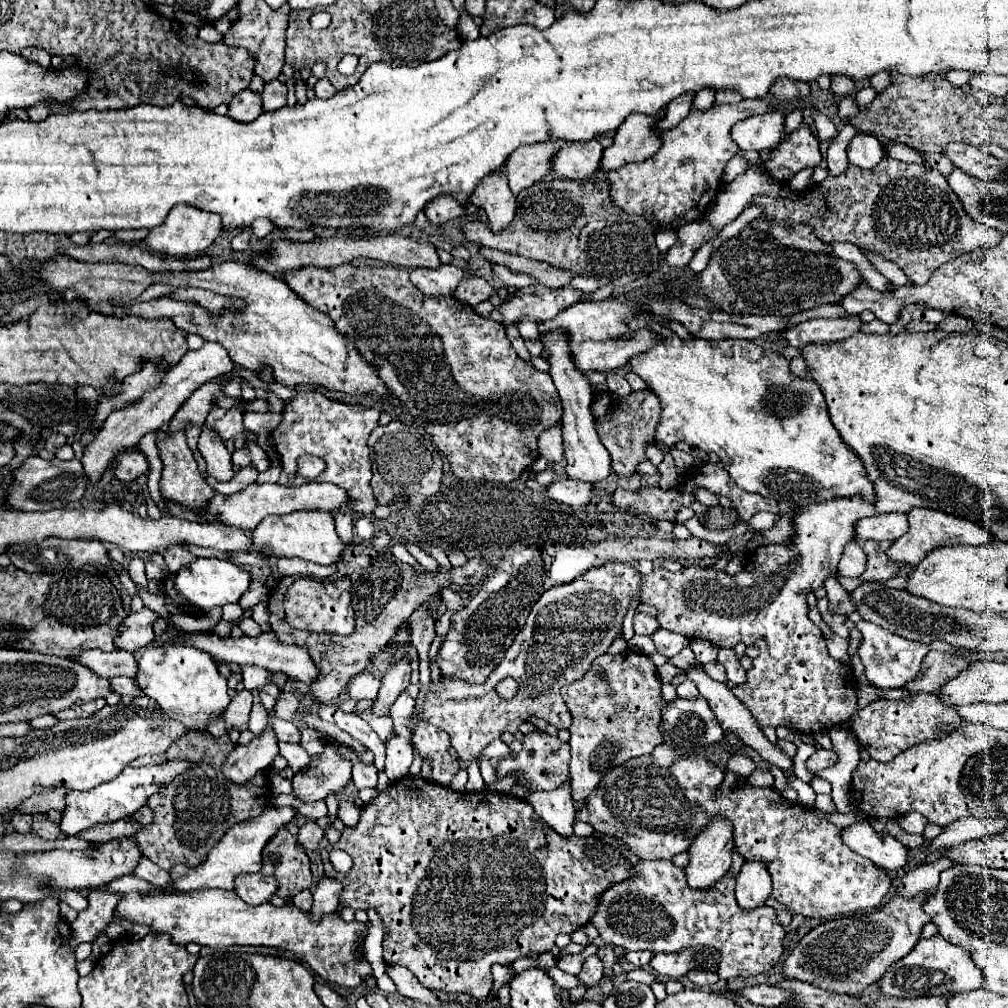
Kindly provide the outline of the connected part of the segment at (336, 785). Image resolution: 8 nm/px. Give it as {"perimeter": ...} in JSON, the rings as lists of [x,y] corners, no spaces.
{"perimeter":[[[328,740],[328,746],[322,754],[312,756],[308,772],[300,772],[292,778],[294,794],[308,800],[324,800],[328,794],[338,794],[352,776],[352,764],[344,756],[336,754],[338,742]]]}

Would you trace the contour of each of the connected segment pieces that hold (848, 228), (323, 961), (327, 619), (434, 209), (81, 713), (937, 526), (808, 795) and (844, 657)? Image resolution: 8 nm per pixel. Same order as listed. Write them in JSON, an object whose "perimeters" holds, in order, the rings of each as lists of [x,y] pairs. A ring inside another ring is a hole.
{"perimeters":[[[[886,156],[876,168],[862,170],[858,166],[848,166],[844,174],[830,176],[824,182],[800,192],[794,198],[772,198],[772,196],[756,196],[754,206],[762,208],[760,218],[772,224],[810,224],[818,240],[826,244],[834,242],[850,242],[860,250],[872,250],[884,256],[886,260],[898,264],[912,284],[926,284],[928,278],[946,262],[950,262],[958,252],[970,252],[978,246],[994,246],[1002,238],[1002,232],[990,230],[984,224],[972,220],[958,196],[948,186],[946,178],[924,164],[908,164]]],[[[198,890],[198,892],[168,892],[148,896],[124,896],[118,902],[116,914],[138,924],[152,926],[158,934],[170,934],[174,942],[196,942],[220,950],[232,944],[250,946],[278,946],[294,952],[326,982],[356,988],[364,984],[366,976],[372,976],[372,966],[366,960],[362,944],[368,936],[370,922],[346,922],[338,912],[324,914],[318,922],[310,912],[294,908],[292,902],[274,906],[262,902],[248,906],[230,890]]],[[[342,576],[332,582],[316,578],[298,578],[284,596],[286,620],[290,626],[308,630],[308,632],[326,632],[326,634],[352,634],[354,632],[354,610],[350,596],[352,582],[348,576]]],[[[438,196],[426,204],[424,214],[432,224],[444,224],[448,220],[462,216],[464,208],[452,196]]],[[[104,700],[82,702],[82,704],[74,704],[74,708],[68,708],[66,712],[60,712],[60,714],[56,714],[56,716],[58,716],[60,720],[66,720],[66,718],[88,718],[88,716],[96,714],[102,706],[104,706]]],[[[914,508],[910,514],[908,514],[908,522],[910,522],[910,528],[904,536],[900,536],[898,540],[892,542],[892,546],[886,550],[886,554],[890,556],[890,560],[896,560],[900,566],[912,566],[916,568],[922,558],[938,548],[938,546],[952,546],[952,544],[974,544],[974,546],[980,546],[980,544],[986,544],[990,542],[990,534],[988,530],[984,530],[982,526],[978,524],[972,524],[968,520],[962,520],[962,518],[956,518],[952,514],[944,514],[944,512],[938,512],[938,510],[928,510],[928,508]]],[[[789,778],[788,785],[798,792],[798,804],[804,804],[806,808],[808,808],[808,806],[814,806],[816,792],[812,790],[809,784],[802,780],[798,780],[798,778]]],[[[820,624],[820,628],[822,628],[824,638],[826,638],[826,642],[828,642],[828,652],[830,652],[830,656],[832,656],[834,660],[838,660],[838,662],[850,666],[850,658],[848,658],[848,654],[846,654],[846,650],[848,650],[848,642],[842,640],[842,638],[838,638],[838,636],[830,630],[830,626]]]]}

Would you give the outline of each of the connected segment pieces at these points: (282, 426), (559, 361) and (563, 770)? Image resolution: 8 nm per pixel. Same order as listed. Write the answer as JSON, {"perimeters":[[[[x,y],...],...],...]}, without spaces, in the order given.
{"perimeters":[[[[300,390],[292,402],[284,406],[280,424],[272,430],[272,442],[276,446],[276,452],[280,454],[280,480],[282,486],[302,486],[310,482],[308,478],[296,476],[294,480],[290,474],[296,474],[296,460],[302,454],[314,454],[322,460],[326,460],[328,468],[322,476],[316,478],[316,482],[332,482],[342,486],[348,492],[348,502],[344,504],[344,510],[358,512],[364,516],[370,516],[370,512],[376,508],[376,500],[370,488],[370,454],[368,454],[368,436],[378,426],[380,410],[368,408],[362,404],[346,404],[326,398],[320,390]]],[[[562,328],[558,330],[550,330],[540,334],[540,342],[544,348],[544,354],[548,364],[550,364],[550,376],[556,384],[556,390],[560,394],[560,400],[564,404],[564,450],[566,450],[566,474],[568,478],[574,480],[582,480],[588,484],[598,484],[602,480],[606,480],[610,476],[610,454],[608,450],[602,446],[596,428],[594,428],[594,418],[590,412],[590,404],[592,404],[592,386],[586,380],[586,376],[576,368],[574,358],[572,358],[572,350],[570,350],[570,334],[562,332]]],[[[526,734],[522,740],[524,748],[512,756],[512,758],[504,758],[498,764],[496,774],[498,776],[506,776],[510,772],[522,772],[522,784],[526,784],[531,792],[551,791],[562,785],[569,777],[568,766],[570,764],[570,744],[554,738],[554,736],[546,736],[546,734]]]]}

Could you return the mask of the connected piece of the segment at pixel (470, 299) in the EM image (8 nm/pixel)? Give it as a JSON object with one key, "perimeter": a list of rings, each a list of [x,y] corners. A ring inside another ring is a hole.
{"perimeter":[[[474,276],[474,280],[462,282],[462,284],[456,288],[454,296],[456,296],[460,302],[464,302],[464,304],[476,306],[476,304],[480,304],[482,300],[488,300],[488,298],[492,296],[492,286],[490,286],[484,278]]]}

